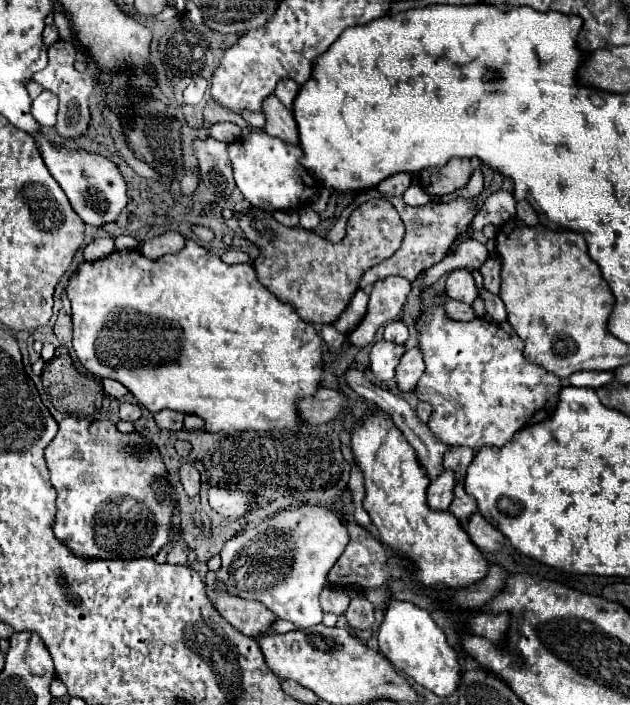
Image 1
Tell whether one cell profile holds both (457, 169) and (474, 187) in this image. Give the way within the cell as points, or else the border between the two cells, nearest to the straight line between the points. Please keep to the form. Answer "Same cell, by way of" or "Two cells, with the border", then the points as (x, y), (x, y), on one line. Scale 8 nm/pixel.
Two cells, with the border (437, 199), (465, 188), (472, 177), (475, 167)

